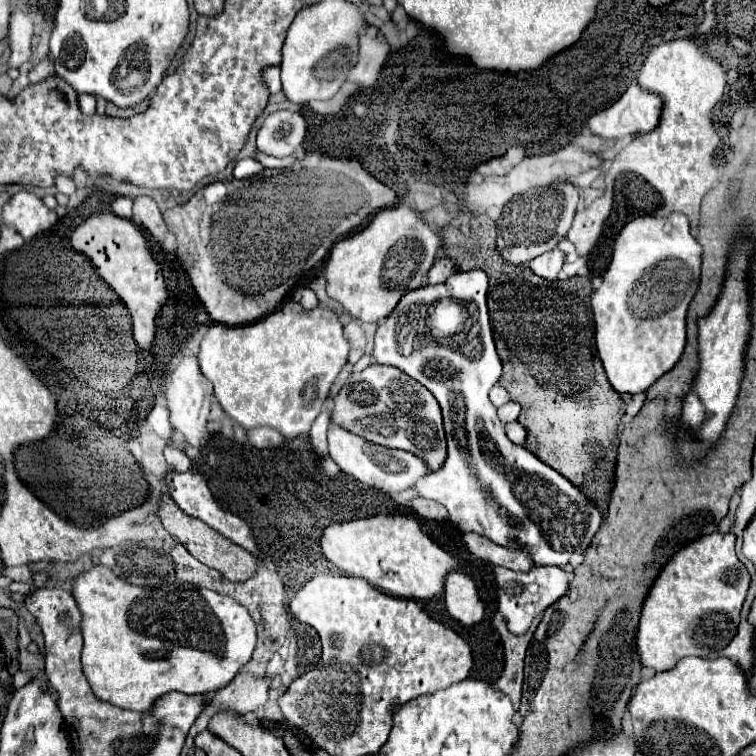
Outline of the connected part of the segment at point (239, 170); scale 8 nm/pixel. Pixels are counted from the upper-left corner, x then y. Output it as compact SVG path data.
M240 159L234 167L234 177L236 179L246 179L246 177L252 177L256 173L260 173L264 167L260 161L256 159Z

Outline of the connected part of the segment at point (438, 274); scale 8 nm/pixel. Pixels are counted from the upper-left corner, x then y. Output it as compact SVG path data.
M442 257L442 259L438 259L438 261L432 265L432 269L430 269L430 273L428 273L428 285L446 283L446 279L452 277L454 273L456 273L456 265L454 265L454 261Z

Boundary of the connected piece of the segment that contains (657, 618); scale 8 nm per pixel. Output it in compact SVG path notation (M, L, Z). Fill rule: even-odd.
M710 533L680 549L662 567L642 605L636 633L636 647L644 667L668 671L682 657L708 657L732 641L750 585L750 573L738 561L734 541L734 533Z

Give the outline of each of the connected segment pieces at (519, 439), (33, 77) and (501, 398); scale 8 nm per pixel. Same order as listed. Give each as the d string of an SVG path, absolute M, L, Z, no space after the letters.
M512 421L506 425L506 435L512 443L516 445L524 445L524 439L526 439L526 429L518 423L518 421Z
M46 57L46 59L42 59L42 61L30 71L30 83L42 81L42 79L46 79L46 77L50 77L50 75L54 75L54 63L52 63L50 57Z
M494 385L490 391L490 401L494 407L502 407L504 403L510 401L510 393L506 389L502 389L500 385Z

